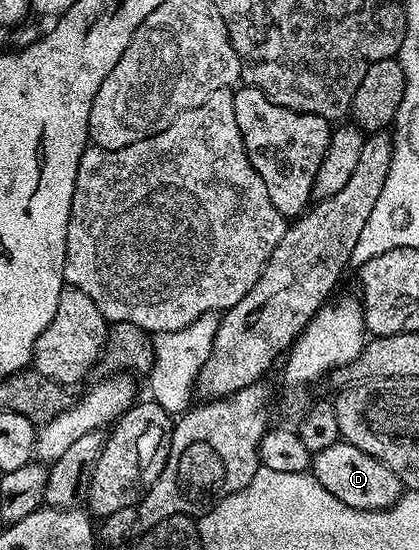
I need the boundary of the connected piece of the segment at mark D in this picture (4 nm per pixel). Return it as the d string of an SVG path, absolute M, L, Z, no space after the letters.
M344 441L332 443L316 452L311 459L311 473L317 478L319 485L323 485L327 493L331 493L331 497L339 497L339 501L343 501L343 505L351 509L386 511L391 505L395 505L403 494L401 478L391 473L391 469L387 469L383 461Z

